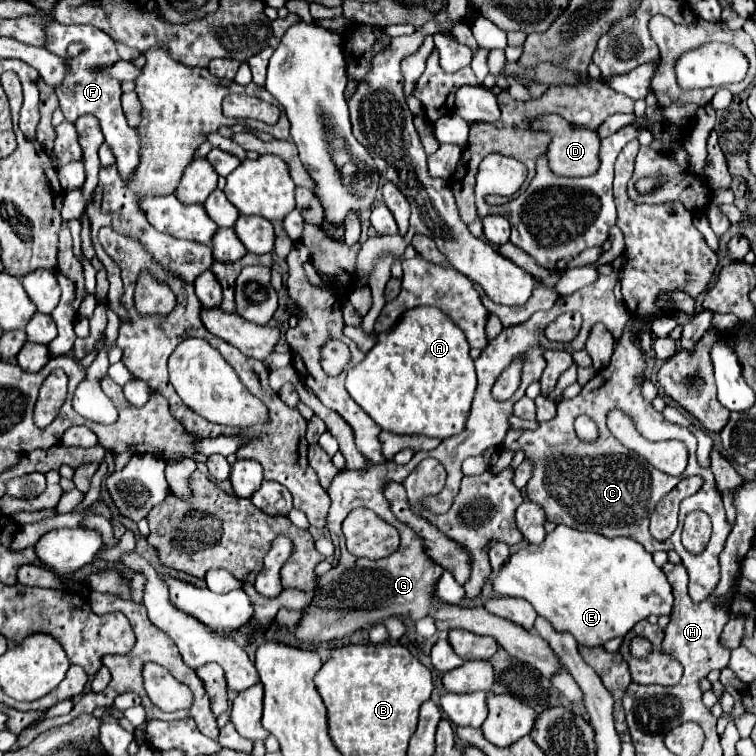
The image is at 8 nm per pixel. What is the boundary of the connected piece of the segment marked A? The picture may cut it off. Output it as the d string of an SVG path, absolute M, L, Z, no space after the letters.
M421 306L421 308L413 308L413 310L405 312L401 316L401 320L397 322L397 326L393 326L387 332L377 334L377 344L365 354L365 360L347 372L347 392L351 394L351 398L381 426L381 430L387 430L393 434L425 434L425 436L435 436L441 440L445 440L447 436L455 436L465 426L465 420L467 420L469 410L471 410L471 400L473 400L475 388L477 388L475 366L473 366L473 358L469 356L469 344L465 340L465 334L453 324L453 320L449 320L449 316L443 310L437 310L431 306Z

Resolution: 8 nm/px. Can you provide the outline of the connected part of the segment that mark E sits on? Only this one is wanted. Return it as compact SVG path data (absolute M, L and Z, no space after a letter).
M557 526L539 546L525 546L509 558L495 576L493 590L501 596L517 596L533 604L535 612L545 616L559 632L571 632L583 646L601 646L611 638L625 636L637 622L655 614L671 614L673 594L663 570L655 566L651 554L633 538L605 538L595 532L579 532L569 526Z

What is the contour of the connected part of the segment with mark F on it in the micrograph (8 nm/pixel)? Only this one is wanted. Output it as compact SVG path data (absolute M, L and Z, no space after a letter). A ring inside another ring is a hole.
M51 22L51 24L47 24L45 30L47 30L45 48L49 52L57 54L59 58L63 58L67 64L67 74L65 74L63 82L59 86L55 86L63 116L67 120L71 120L71 114L93 114L93 116L97 116L101 130L103 130L103 136L105 136L105 144L109 144L109 148L113 150L113 154L117 158L117 170L119 170L121 178L127 182L135 174L137 164L139 164L141 138L139 138L139 132L135 128L127 126L127 120L123 116L121 82L105 74L105 70L109 66L119 62L115 42L105 32L101 32L99 28L93 28L93 26L65 26L59 22ZM73 40L85 44L85 52L81 52L81 56L75 56L75 58L67 56L67 44L71 44Z

